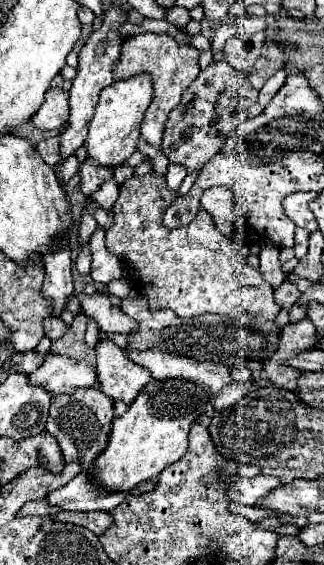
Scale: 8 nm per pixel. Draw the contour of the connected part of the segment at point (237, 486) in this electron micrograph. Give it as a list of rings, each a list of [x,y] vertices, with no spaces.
[[[260,474],[260,476],[254,476],[254,478],[240,478],[240,476],[236,476],[230,482],[226,494],[234,502],[240,502],[240,504],[246,504],[246,506],[254,506],[254,504],[264,502],[264,498],[272,490],[276,490],[280,484],[282,484],[280,478],[266,476],[266,474]]]

